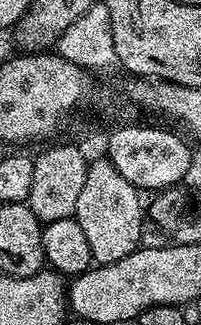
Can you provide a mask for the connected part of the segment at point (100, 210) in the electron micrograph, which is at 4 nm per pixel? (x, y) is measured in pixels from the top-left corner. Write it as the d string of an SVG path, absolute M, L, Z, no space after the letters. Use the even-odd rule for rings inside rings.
M107 161L93 162L86 173L86 185L78 197L78 209L75 218L82 225L82 233L86 233L86 242L90 245L93 264L103 265L122 261L122 257L130 257L142 246L140 239L144 235L146 211L140 207L141 192L136 190L114 165Z

